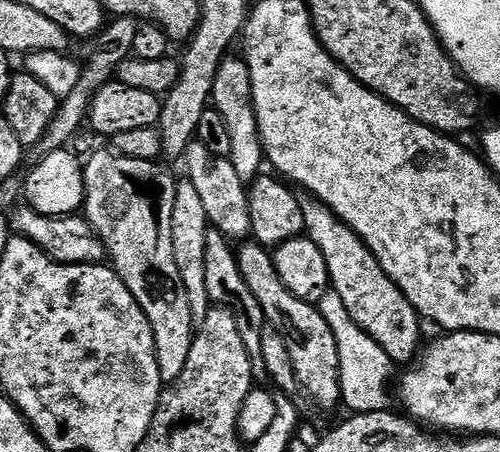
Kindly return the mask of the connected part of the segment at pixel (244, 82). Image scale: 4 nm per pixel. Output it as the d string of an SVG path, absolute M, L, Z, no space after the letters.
M228 56L217 68L213 88L209 99L210 105L225 120L225 128L229 128L229 163L234 177L240 183L250 184L260 177L262 166L265 166L263 141L259 135L257 112L253 104L253 80L249 76L249 68L242 57Z

